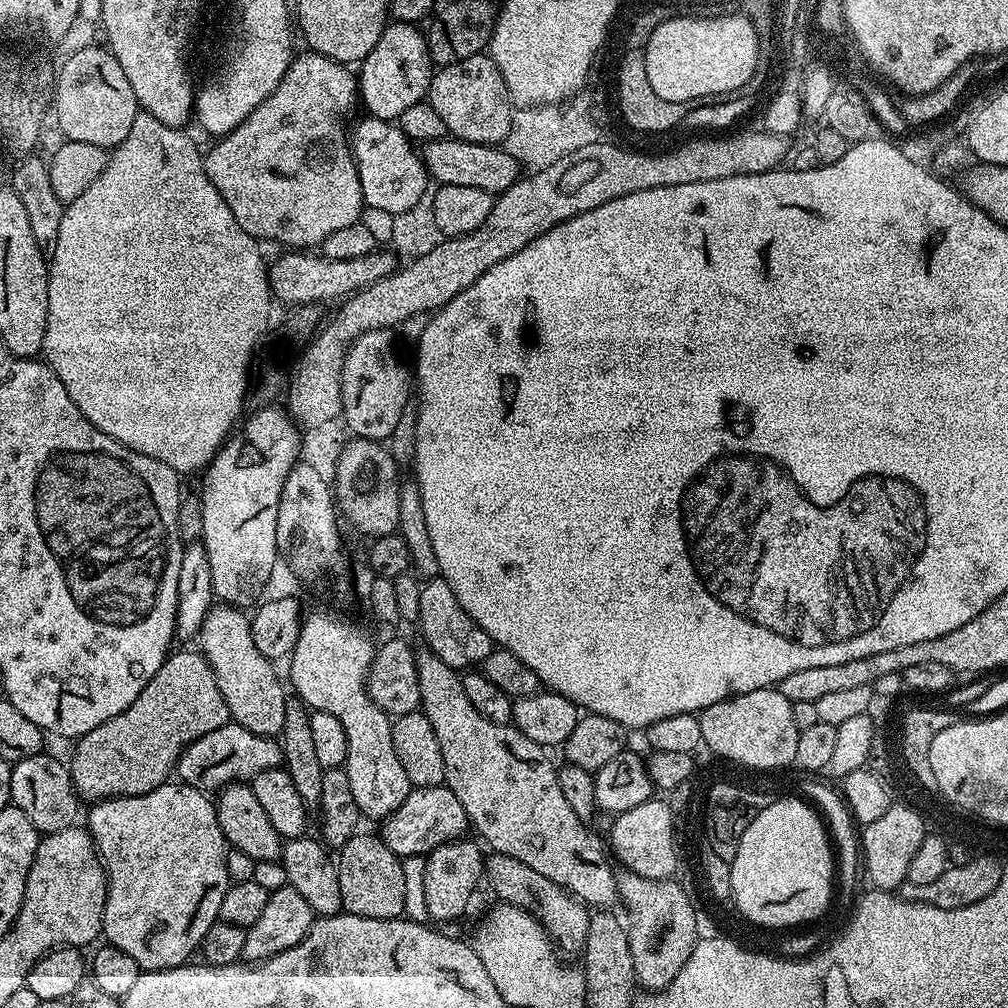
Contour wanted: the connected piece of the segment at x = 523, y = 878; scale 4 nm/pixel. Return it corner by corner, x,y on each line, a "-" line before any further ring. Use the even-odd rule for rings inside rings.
492,852
485,859
483,879
486,884
488,880
501,901
527,908
544,925
561,953
579,953
583,949
590,912
568,889
550,882
550,878
538,874
538,870
526,866
526,862
518,862
518,858
510,858
501,852

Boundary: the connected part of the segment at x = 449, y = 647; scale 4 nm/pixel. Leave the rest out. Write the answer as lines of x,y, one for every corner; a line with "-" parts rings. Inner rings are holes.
435,578
429,579
421,587
420,594
417,621
426,647
438,654
438,658
442,658
446,666
457,670
483,665
484,660
494,650
492,639
490,634
486,634
486,630
482,630
482,626
478,626
478,622
474,622
474,618
470,618
470,614
466,614
466,610
462,610
458,598
454,598
454,590
450,590
444,580

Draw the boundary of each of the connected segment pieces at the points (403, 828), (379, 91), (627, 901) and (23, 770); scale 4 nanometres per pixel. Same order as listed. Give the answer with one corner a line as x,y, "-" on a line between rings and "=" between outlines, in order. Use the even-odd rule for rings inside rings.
447,786
439,788
413,788
408,793
406,802
398,806
389,816
383,817
384,829
378,832
381,840
394,854
401,858
406,856
427,857
438,846
459,840
469,831
468,815
462,810
462,802
454,798
=
392,22
359,65
358,96
368,107
367,115
396,122
404,110
427,97
433,75
434,65
425,33
417,25
=
627,870
616,875
617,897
624,904
624,921
637,981
647,991
663,991
673,982
698,943
696,910
686,889
673,879
642,878
=
49,754
31,756
25,760
18,760
12,764
10,778
11,803
35,826
41,834
57,832
63,828
73,827
76,820
76,804
78,797
76,788
72,785
72,773
69,765
55,760

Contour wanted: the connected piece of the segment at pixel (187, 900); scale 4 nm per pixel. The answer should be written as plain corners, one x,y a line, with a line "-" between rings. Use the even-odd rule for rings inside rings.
169,782
150,790
146,794
137,796
116,796
112,800
102,800
91,805
88,812
86,827
92,834
92,841
96,844
96,851
100,853
100,862
104,865
104,871
108,877
108,893
106,894
106,906
104,907
104,931
103,939
109,945
134,958
138,966
145,972
157,972
167,968
181,967
193,959
192,951
199,949
206,938
206,930
214,926
220,920
222,910
222,898
226,898
226,890
230,883
226,870
226,838
220,829
215,803
205,793
183,782

